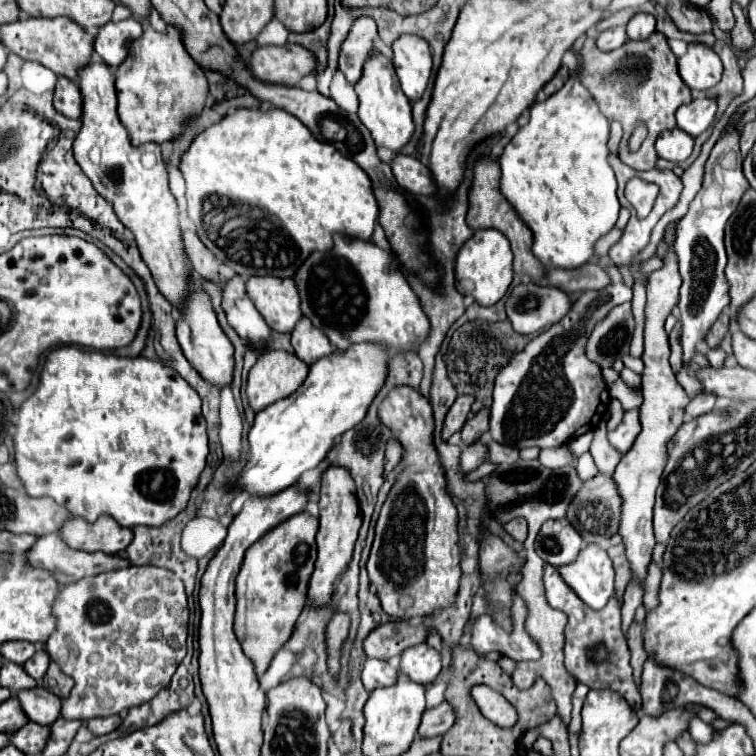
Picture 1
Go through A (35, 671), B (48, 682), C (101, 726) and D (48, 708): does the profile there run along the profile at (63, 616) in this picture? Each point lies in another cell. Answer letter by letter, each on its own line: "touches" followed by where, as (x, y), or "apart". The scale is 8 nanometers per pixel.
A: touches (46, 652)
B: touches (69, 694)
C: touches (105, 715)
D: touches (60, 707)

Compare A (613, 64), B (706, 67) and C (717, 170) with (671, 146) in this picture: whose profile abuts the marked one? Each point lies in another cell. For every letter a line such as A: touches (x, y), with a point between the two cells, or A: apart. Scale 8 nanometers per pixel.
A: touches (659, 136)
B: apart
C: apart

